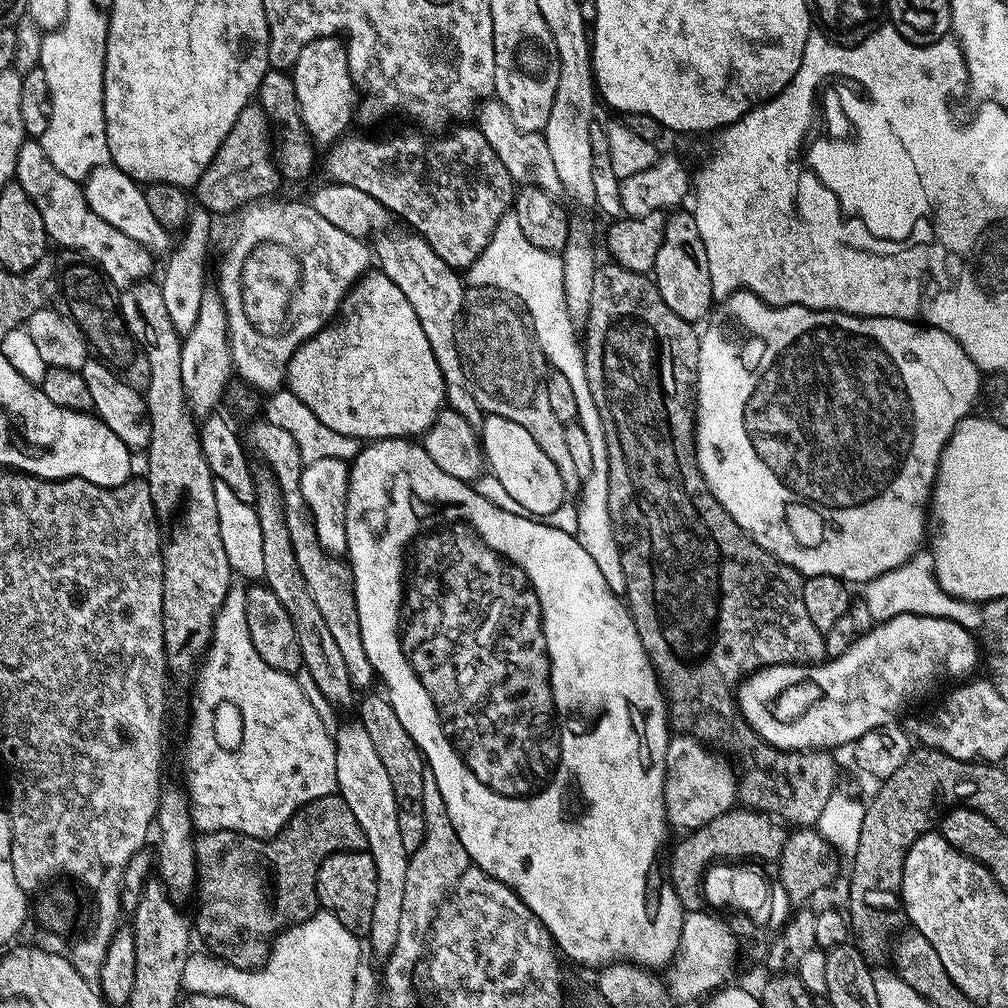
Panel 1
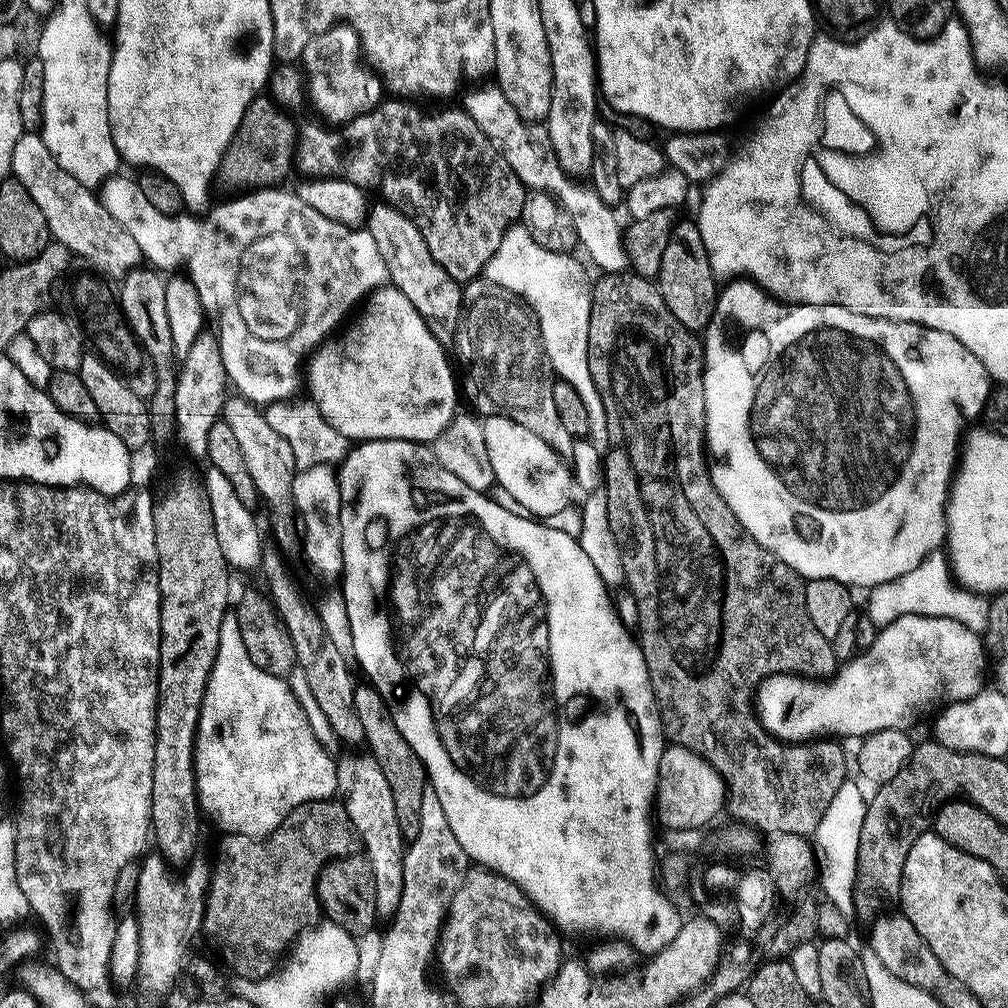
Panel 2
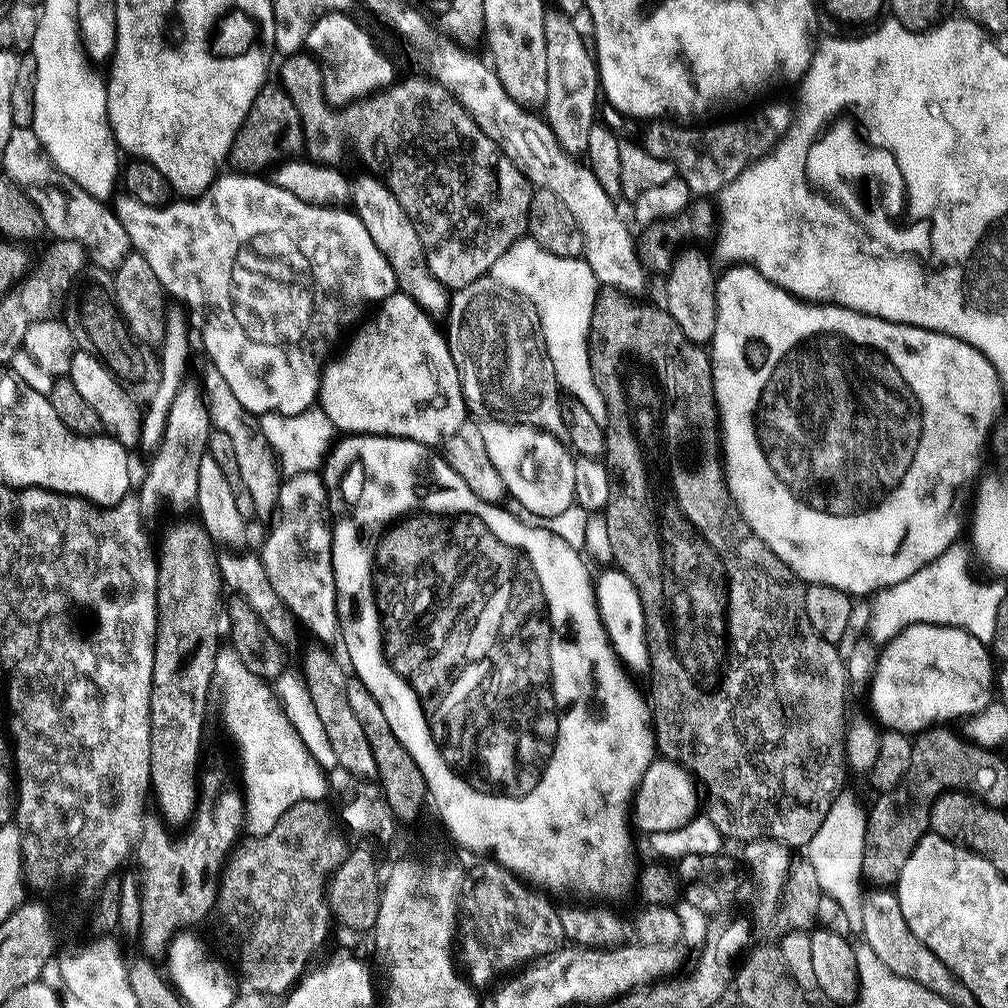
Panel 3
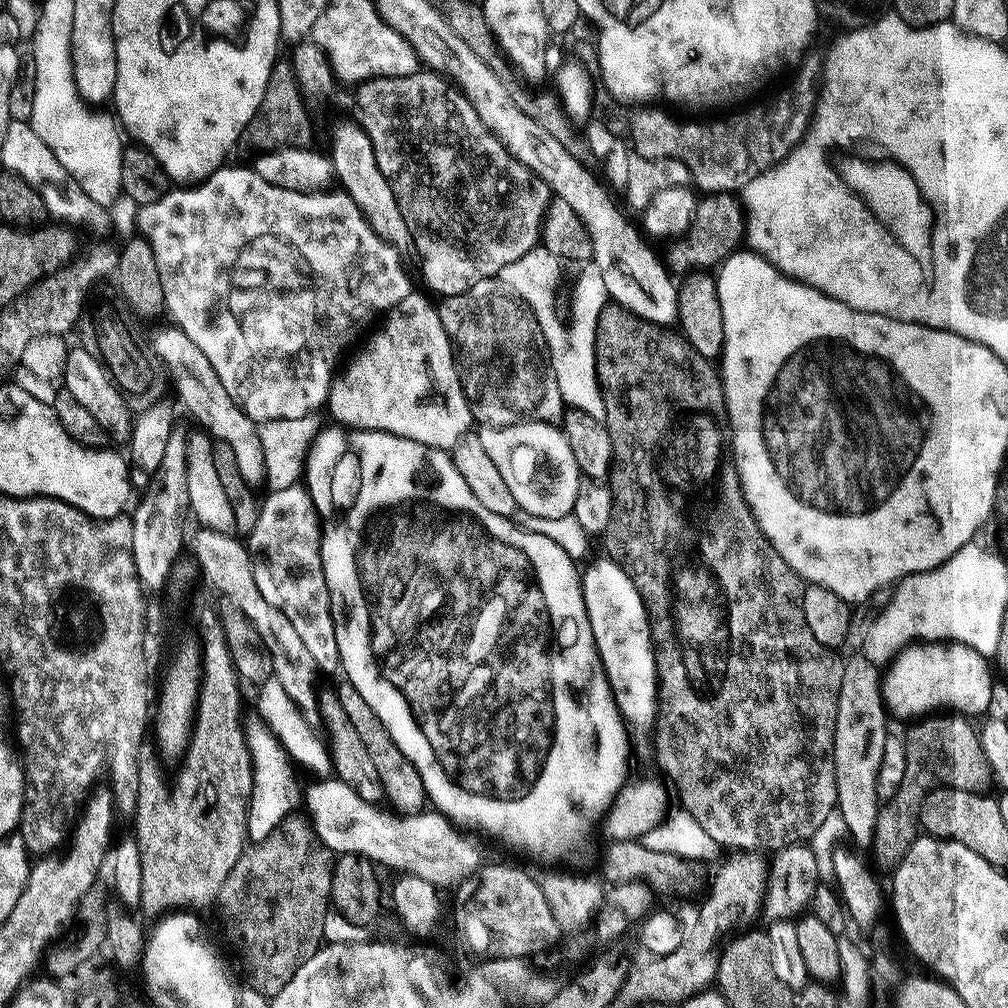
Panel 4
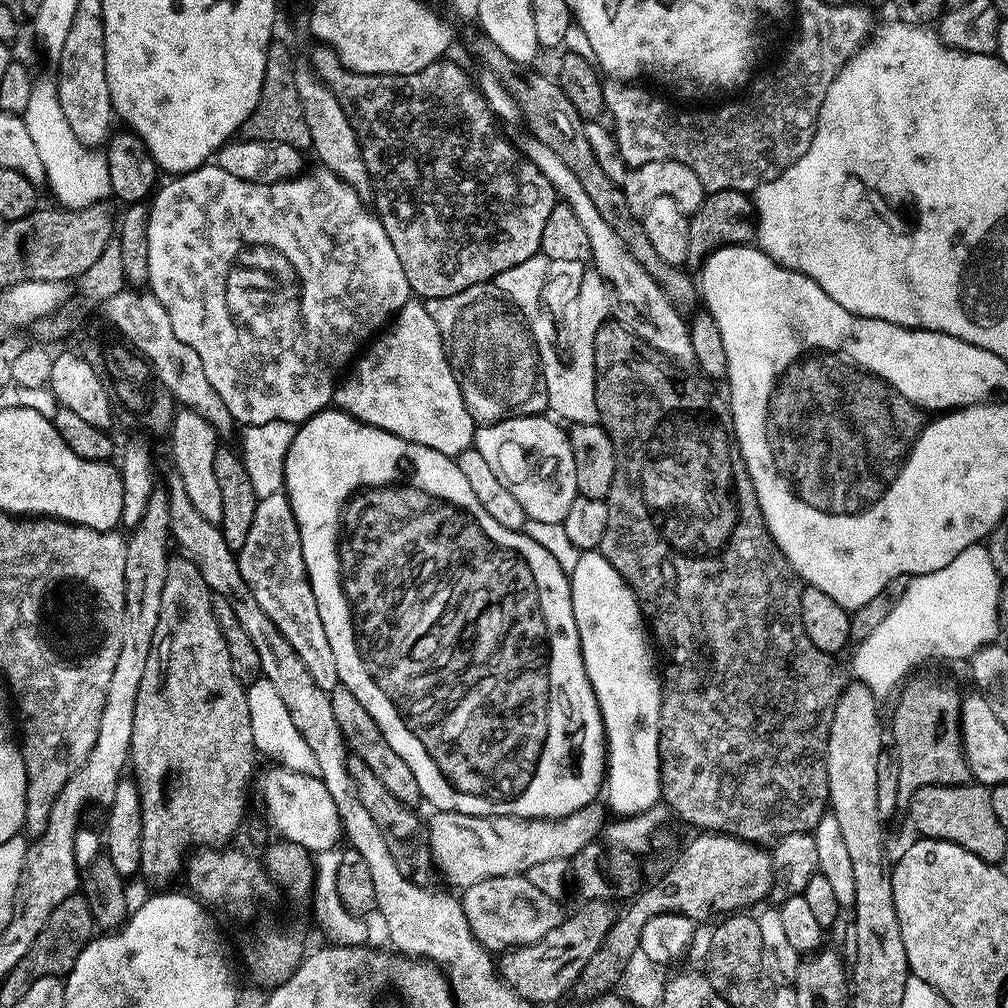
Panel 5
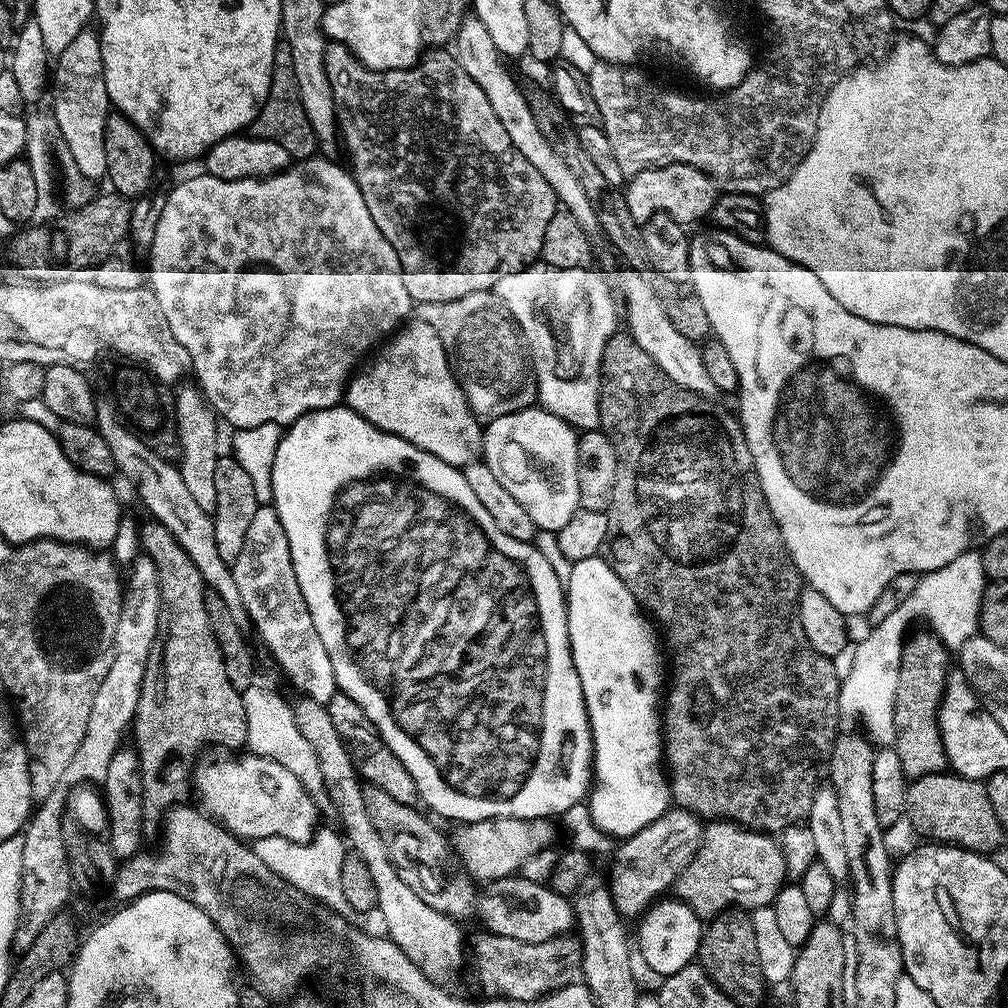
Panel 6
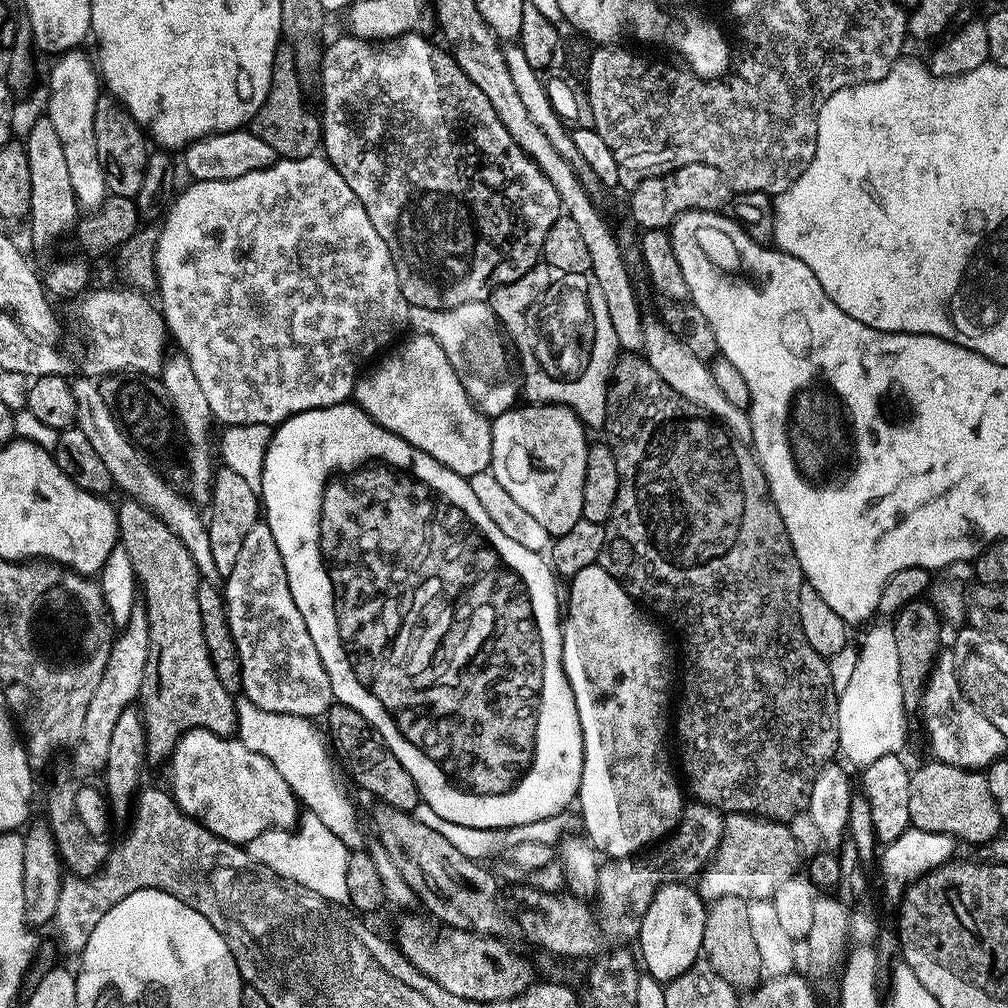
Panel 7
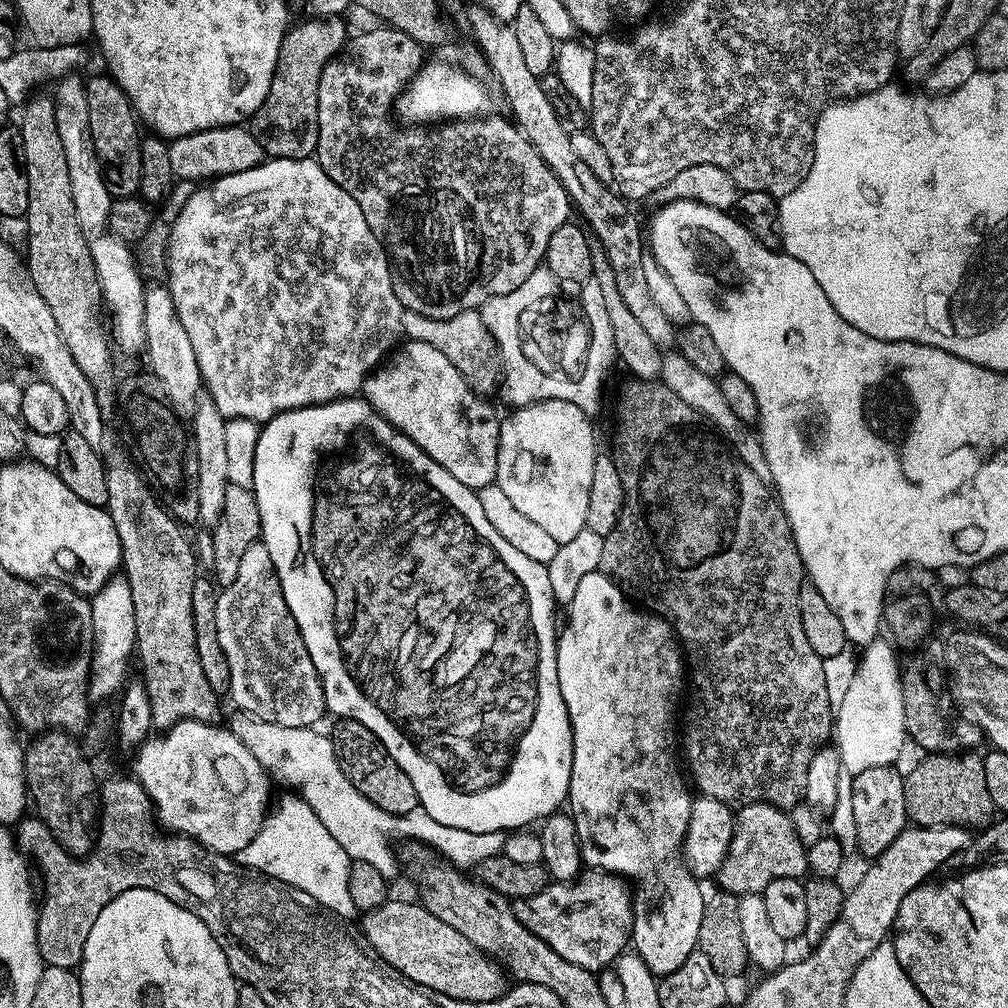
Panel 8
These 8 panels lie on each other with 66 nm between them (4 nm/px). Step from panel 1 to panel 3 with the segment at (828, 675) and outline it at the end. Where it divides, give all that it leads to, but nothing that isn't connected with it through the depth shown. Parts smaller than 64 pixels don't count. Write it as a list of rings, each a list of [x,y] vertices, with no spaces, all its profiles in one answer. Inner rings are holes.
[[[916,625],[902,631],[886,644],[879,652],[880,657],[876,660],[876,673],[872,676],[872,708],[876,711],[874,713],[875,719],[879,721],[885,729],[893,732],[902,732],[905,734],[919,734],[925,728],[933,727],[933,725],[940,726],[945,722],[952,722],[948,720],[956,720],[959,716],[963,718],[971,718],[984,711],[993,703],[992,692],[994,696],[994,656],[987,645],[981,643],[980,640],[968,635],[968,633],[960,629],[947,628],[944,625]]]

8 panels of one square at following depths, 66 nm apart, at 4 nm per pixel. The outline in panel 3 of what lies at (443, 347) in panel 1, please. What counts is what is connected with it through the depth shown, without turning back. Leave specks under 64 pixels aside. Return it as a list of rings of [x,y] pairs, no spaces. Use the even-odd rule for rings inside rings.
[[[367,174],[368,176],[360,176],[357,180],[353,179],[350,184],[350,201],[351,207],[356,213],[356,217],[362,222],[362,226],[366,226],[366,230],[370,233],[370,238],[374,238],[374,246],[378,246],[378,250],[382,250],[385,257],[390,262],[394,274],[396,275],[396,283],[399,291],[404,292],[410,298],[414,298],[416,303],[433,318],[440,318],[449,311],[449,289],[440,284],[428,269],[428,263],[424,257],[424,247],[418,238],[418,230],[414,230],[414,222],[410,222],[410,218],[406,218],[406,210],[402,210],[402,206],[398,206],[398,198],[394,198],[394,194],[386,187],[383,180],[375,174]]]

